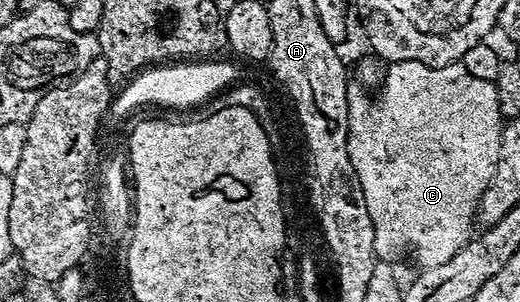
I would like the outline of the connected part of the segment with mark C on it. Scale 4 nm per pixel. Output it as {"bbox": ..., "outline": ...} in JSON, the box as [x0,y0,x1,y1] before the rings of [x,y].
{"bbox":[348,62,504,271],"outline":[[[391,62],[385,67],[378,92],[378,99],[370,106],[370,98],[366,95],[369,93],[361,85],[354,84],[349,87],[350,139],[348,140],[348,152],[352,160],[352,168],[356,168],[360,188],[364,192],[364,200],[368,204],[368,216],[372,216],[374,252],[379,259],[395,260],[394,258],[404,257],[407,250],[411,260],[418,265],[419,271],[436,268],[439,264],[445,264],[446,261],[452,260],[452,256],[456,256],[456,252],[460,252],[460,248],[464,248],[464,244],[470,241],[472,237],[470,225],[472,227],[475,225],[478,201],[488,180],[492,180],[492,172],[496,168],[496,160],[500,152],[500,140],[504,125],[500,105],[497,103],[497,88],[495,83],[488,80],[476,80],[476,76],[472,76],[472,72],[468,72],[460,64],[432,68],[419,62]]]}

